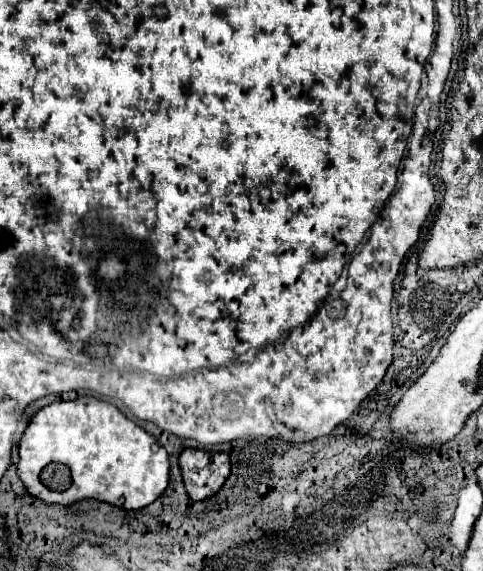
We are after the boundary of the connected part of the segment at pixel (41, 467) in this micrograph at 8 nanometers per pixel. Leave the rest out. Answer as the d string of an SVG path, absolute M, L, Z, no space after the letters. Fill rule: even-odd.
M82 396L72 402L48 404L32 418L20 440L18 476L32 496L50 504L68 506L84 498L96 498L126 510L136 510L152 504L166 490L170 460L164 446L150 432L126 418L114 404L94 396Z

